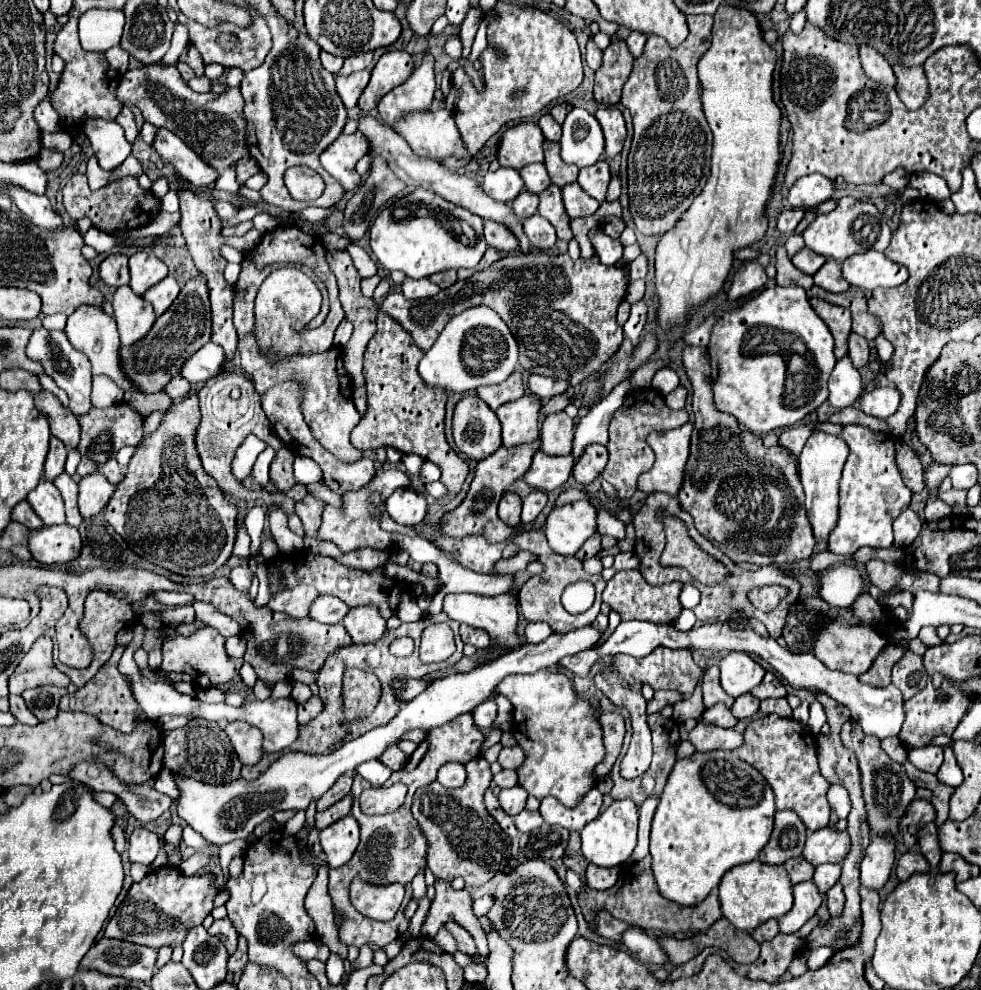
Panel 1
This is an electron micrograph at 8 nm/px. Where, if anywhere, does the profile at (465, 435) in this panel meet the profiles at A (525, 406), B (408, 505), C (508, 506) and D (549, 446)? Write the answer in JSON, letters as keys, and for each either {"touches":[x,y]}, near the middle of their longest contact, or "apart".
{"A":{"touches":[500,426]},"B":"apart","C":"apart","D":"apart"}

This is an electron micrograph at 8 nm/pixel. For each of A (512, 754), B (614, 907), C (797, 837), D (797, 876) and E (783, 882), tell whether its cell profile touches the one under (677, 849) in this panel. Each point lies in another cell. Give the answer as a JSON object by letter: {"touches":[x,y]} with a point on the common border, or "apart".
{"A":"apart","B":{"touches":[668,898]},"C":{"touches":[769,835]},"D":"apart","E":{"touches":[734,866]}}

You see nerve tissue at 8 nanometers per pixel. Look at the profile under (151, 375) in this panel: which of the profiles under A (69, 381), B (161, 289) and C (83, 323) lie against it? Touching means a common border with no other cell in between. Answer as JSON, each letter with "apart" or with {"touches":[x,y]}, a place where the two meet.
{"A":"apart","B":{"touches":[170,304]},"C":{"touches":[123,371]}}

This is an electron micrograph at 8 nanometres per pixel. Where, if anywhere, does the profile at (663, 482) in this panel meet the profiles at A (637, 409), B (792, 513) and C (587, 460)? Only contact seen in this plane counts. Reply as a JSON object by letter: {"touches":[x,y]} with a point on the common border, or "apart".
{"A":{"touches":[652,448]},"B":{"touches":[687,459]},"C":"apart"}

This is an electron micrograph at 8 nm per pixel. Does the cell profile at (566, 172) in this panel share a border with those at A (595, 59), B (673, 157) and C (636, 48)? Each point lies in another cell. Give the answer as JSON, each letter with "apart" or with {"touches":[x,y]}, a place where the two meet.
{"A":"apart","B":"apart","C":"apart"}

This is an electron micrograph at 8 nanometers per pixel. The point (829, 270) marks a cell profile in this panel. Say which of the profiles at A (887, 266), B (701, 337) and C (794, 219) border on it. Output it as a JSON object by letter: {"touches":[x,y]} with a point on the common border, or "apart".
{"A":{"touches":[843,276]},"B":"apart","C":"apart"}

